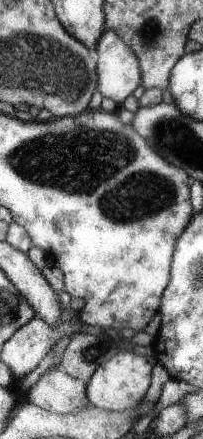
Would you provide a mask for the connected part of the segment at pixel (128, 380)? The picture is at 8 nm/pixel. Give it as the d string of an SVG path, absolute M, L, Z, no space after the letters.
M132 351L119 352L100 364L86 384L87 400L93 406L115 412L134 409L143 402L143 398L149 390L151 362L149 362L148 356L141 356Z

